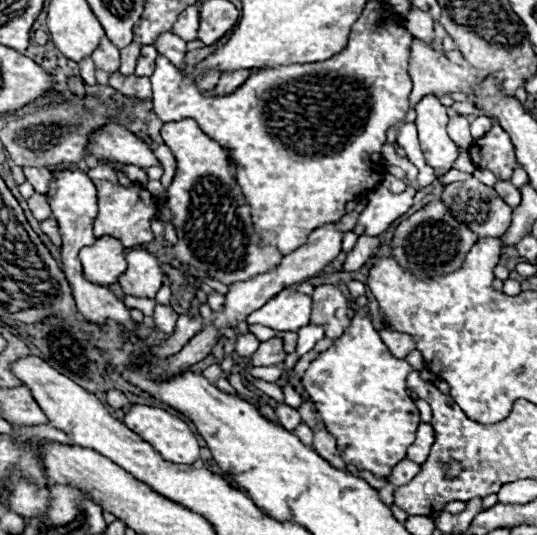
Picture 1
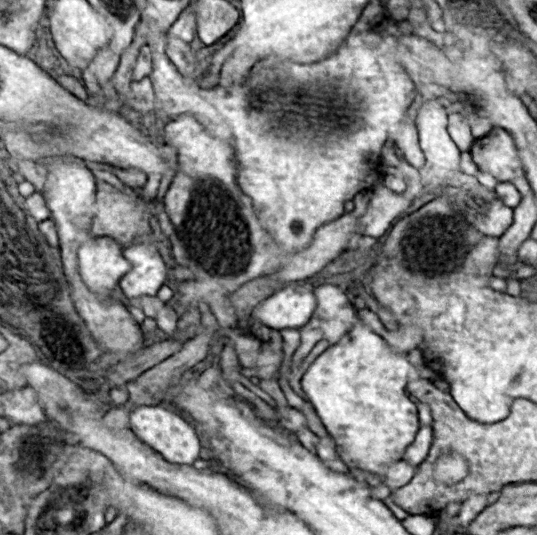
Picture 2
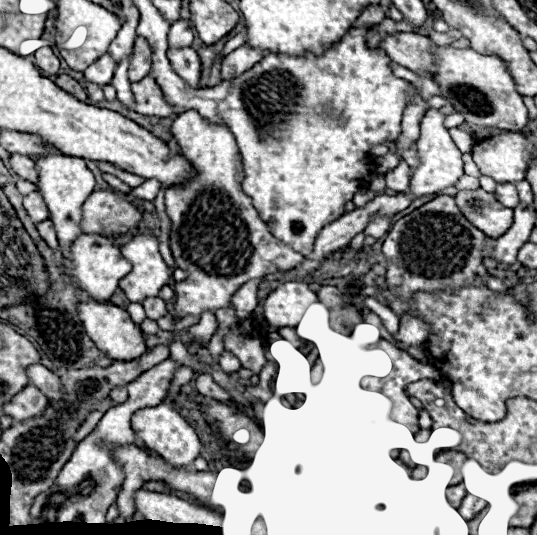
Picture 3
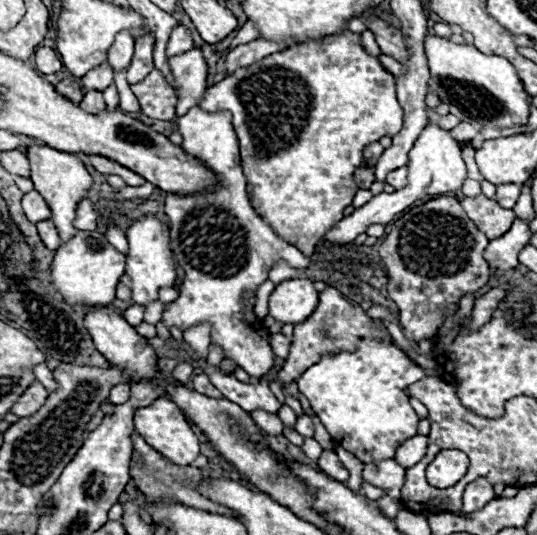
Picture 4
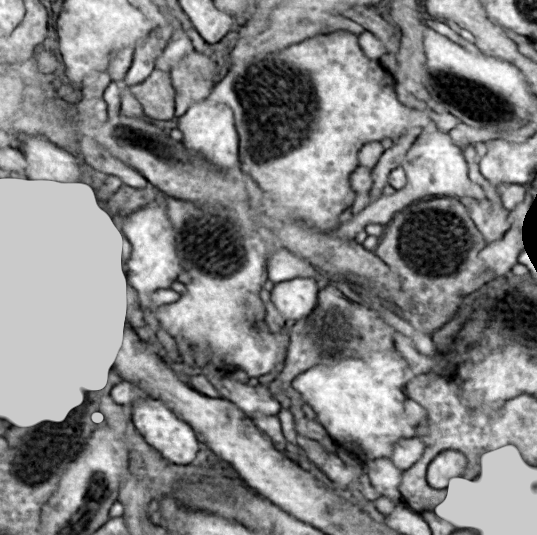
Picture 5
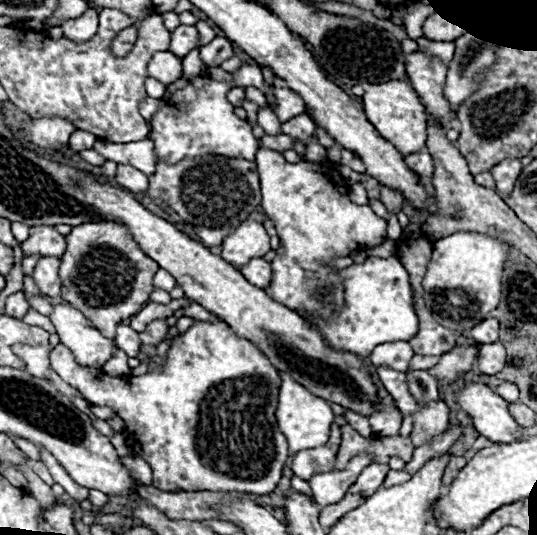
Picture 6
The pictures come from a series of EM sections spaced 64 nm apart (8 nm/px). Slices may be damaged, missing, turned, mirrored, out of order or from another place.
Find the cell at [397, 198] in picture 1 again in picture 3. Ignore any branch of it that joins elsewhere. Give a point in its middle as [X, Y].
[377, 228]

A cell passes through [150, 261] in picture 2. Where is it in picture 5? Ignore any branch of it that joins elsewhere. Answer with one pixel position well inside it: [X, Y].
[155, 264]

